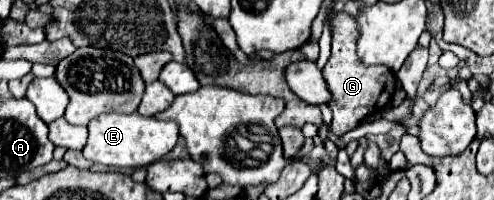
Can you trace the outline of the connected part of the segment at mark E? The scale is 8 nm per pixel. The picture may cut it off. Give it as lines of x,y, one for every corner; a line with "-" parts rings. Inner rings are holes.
102,113
90,121
88,131
88,143
82,151
84,157
108,167
148,167
172,151
178,141
178,125
174,121
158,121
140,113

